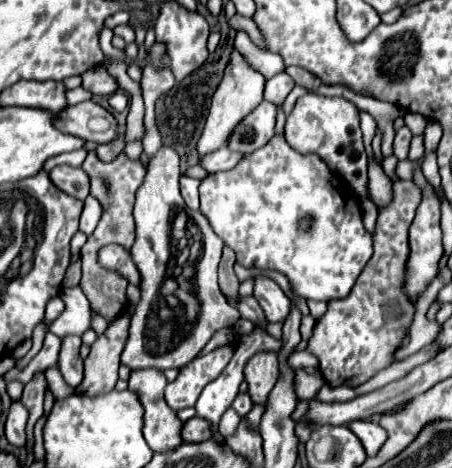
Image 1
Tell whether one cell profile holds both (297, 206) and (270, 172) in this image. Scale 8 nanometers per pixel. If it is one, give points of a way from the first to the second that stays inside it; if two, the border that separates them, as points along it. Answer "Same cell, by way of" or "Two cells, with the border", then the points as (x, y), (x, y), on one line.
Same cell, by way of (274, 194)

